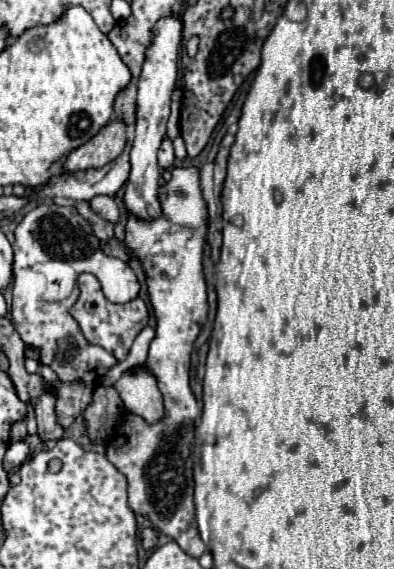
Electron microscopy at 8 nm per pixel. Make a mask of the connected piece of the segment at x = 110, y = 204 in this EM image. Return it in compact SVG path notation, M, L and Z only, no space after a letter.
M95 196L89 206L95 214L99 214L103 220L109 220L111 224L115 224L119 218L119 208L111 196Z

